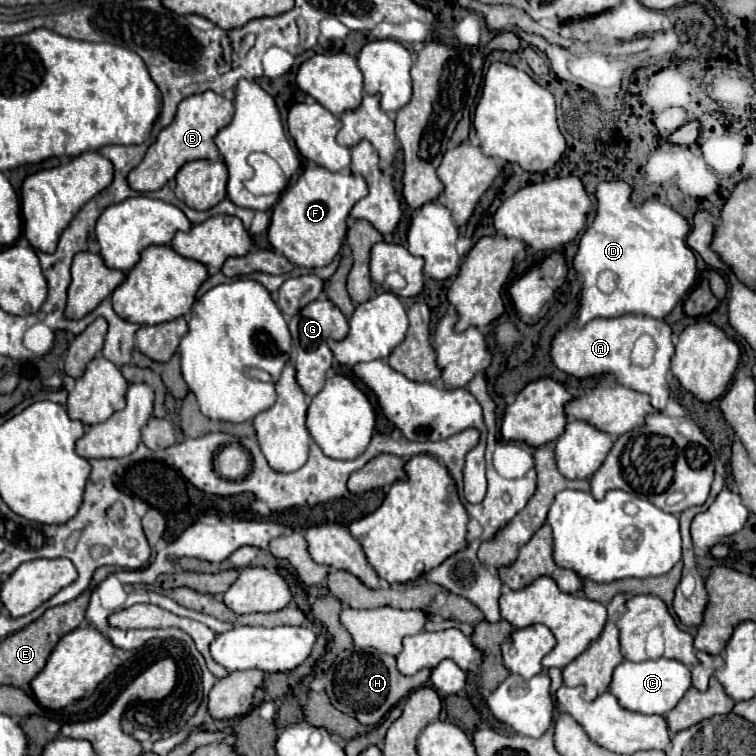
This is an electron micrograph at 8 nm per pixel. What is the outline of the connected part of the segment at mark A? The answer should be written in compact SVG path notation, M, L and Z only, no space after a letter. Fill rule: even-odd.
M624 314L618 318L596 318L588 322L586 326L564 326L556 332L552 340L552 362L556 368L564 370L570 376L586 378L594 374L612 374L618 384L632 388L636 392L648 394L652 400L652 406L658 410L664 410L670 388L668 388L668 372L670 372L670 358L674 354L672 344L672 328L662 318L652 316L638 316L638 314ZM640 334L650 334L656 340L656 354L648 368L634 368L630 362L630 352L634 346L634 340Z

